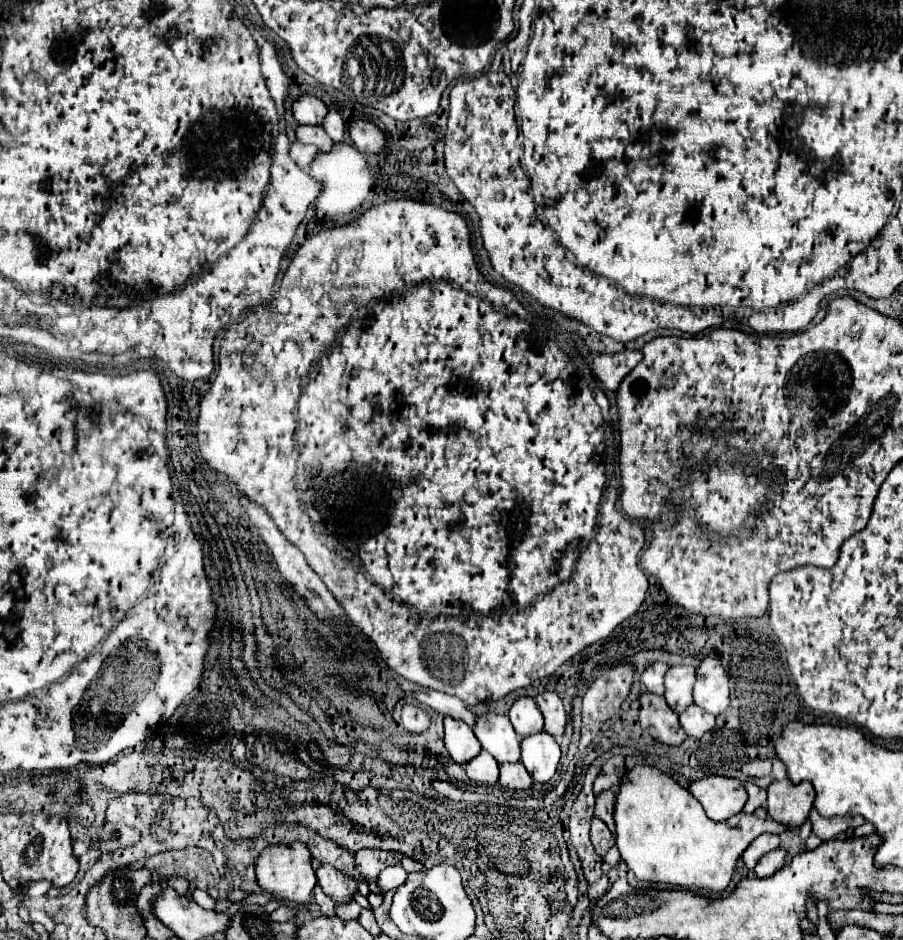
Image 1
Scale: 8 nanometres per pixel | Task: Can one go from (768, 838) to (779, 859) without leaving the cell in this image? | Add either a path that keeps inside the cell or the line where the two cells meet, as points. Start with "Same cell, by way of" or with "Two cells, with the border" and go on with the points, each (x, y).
Two cells, with the border (754, 870), (754, 867), (758, 864), (758, 861), (763, 856), (766, 856), (766, 853), (777, 851), (780, 848)

